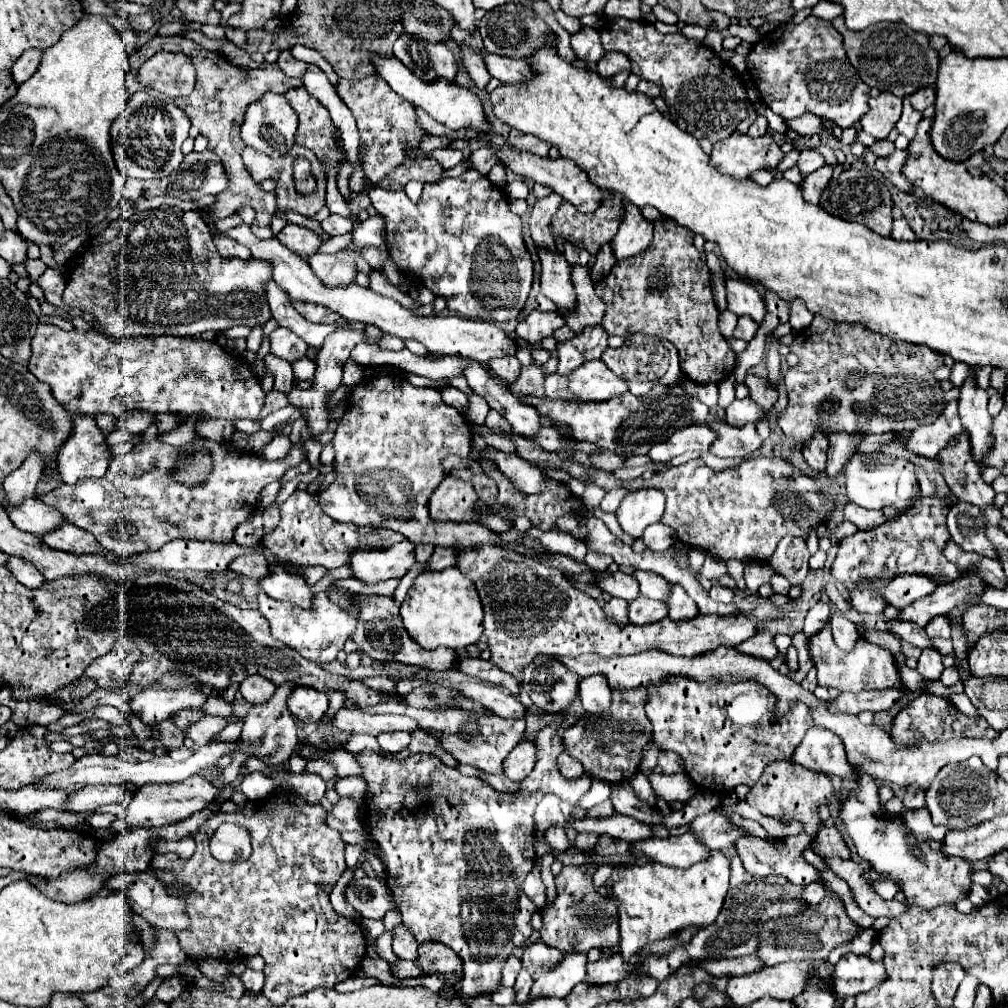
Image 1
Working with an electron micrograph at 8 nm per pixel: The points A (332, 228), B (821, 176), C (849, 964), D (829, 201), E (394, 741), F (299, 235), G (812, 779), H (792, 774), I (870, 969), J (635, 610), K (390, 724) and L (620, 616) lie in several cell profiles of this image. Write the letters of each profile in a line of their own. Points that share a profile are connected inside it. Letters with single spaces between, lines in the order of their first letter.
A
B
C I
D
E
F
G H
J
K
L

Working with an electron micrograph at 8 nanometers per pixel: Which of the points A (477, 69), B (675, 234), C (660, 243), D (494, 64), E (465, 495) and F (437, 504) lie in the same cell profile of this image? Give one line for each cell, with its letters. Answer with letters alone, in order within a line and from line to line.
A
B C
D
E F

